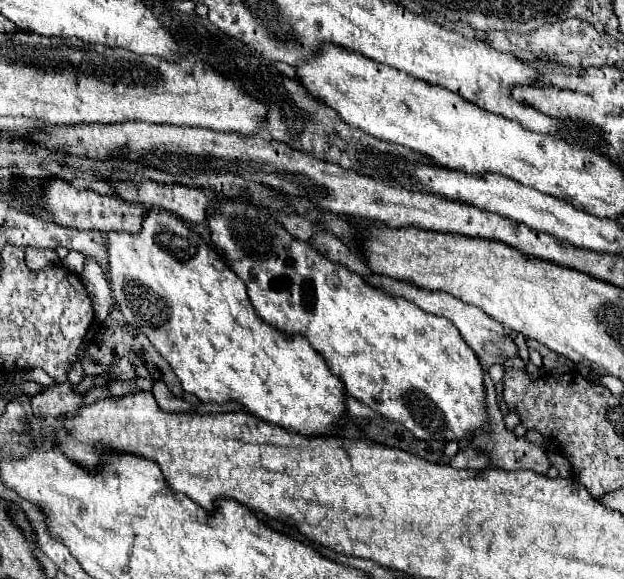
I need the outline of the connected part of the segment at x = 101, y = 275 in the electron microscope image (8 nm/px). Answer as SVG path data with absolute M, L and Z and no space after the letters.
M87 257L83 273L79 277L81 277L83 285L87 287L87 293L89 293L91 301L93 301L95 319L105 321L107 313L111 313L111 291L109 291L105 271L101 269L101 265L95 259Z

